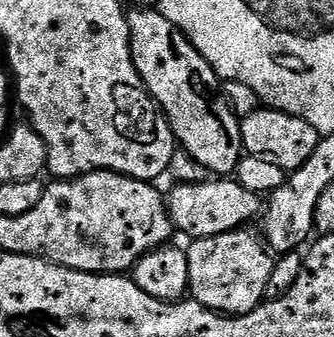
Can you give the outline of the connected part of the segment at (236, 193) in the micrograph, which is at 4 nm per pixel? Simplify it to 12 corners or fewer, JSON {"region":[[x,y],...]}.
{"region":[[236,180],[184,182],[171,221],[191,239],[241,230],[261,197]]}

